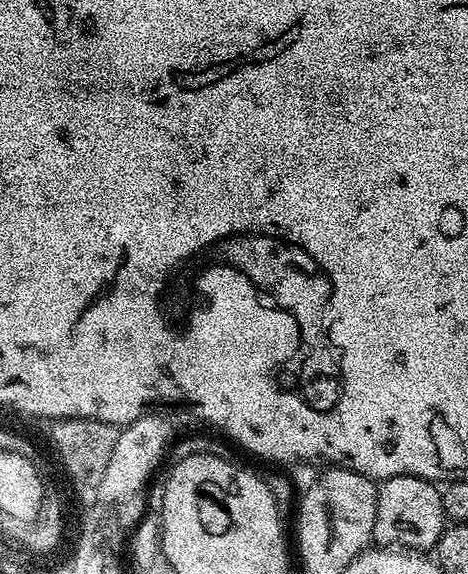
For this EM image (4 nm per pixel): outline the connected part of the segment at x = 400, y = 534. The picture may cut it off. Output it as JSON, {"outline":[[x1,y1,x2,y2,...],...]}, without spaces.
{"outline":[[393,476,382,479,378,487,377,516,373,524,374,541,379,544,394,544,412,552,427,552,438,547,439,538,445,529,441,490,434,482,417,476]]}

